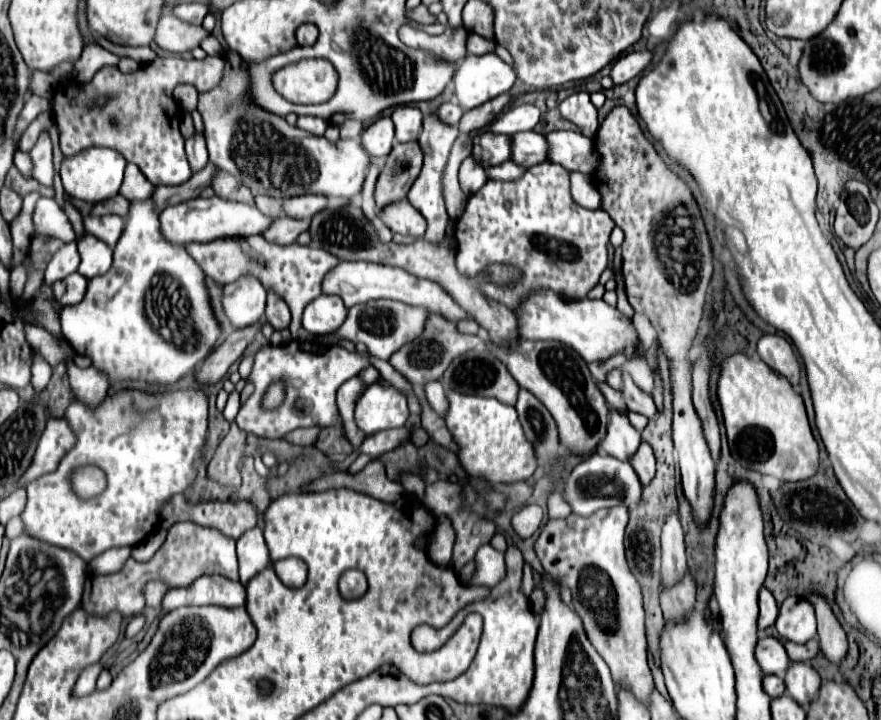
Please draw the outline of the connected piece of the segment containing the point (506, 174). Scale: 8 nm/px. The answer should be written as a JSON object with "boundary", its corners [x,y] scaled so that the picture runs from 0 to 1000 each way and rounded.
{"boundary":[[[571,225],[569,231],[557,231],[555,233],[555,247],[557,250],[582,250],[582,247],[589,247],[596,236],[585,228],[585,225]]]}

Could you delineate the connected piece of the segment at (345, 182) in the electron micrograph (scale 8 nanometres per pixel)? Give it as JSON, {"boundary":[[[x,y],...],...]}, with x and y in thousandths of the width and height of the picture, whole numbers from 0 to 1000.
{"boundary":[[[255,67],[251,114],[237,128],[226,128],[224,142],[230,178],[235,178],[240,228],[278,253],[285,267],[310,269],[312,275],[342,269],[401,275],[410,267],[419,233],[419,214],[407,197],[385,194],[383,200],[376,200],[367,189],[355,189],[339,175],[328,175],[321,161],[292,147],[283,125],[283,86],[271,72]]]}

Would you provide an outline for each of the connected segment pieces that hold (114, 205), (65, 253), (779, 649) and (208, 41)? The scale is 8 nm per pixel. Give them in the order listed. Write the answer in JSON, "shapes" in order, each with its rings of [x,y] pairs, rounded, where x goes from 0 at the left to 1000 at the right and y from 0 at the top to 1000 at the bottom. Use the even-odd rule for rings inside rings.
{"shapes":[[[[133,269],[133,275],[126,275],[124,281],[108,283],[103,297],[115,297],[115,300],[119,300],[119,297],[135,297],[135,300],[142,300],[144,292],[146,292],[146,281],[137,269]]],[[[87,336],[72,339],[58,358],[58,364],[51,372],[51,392],[62,394],[78,381],[87,378],[90,372],[90,350],[87,350]]],[[[873,883],[864,886],[864,892],[859,894],[859,917],[864,919],[866,936],[889,939],[898,925],[898,914],[893,911],[889,894],[882,886]]],[[[237,47],[237,53],[233,53],[233,56],[228,58],[228,67],[230,67],[237,78],[246,78],[246,75],[251,75],[251,72],[253,72],[253,67],[251,67],[249,56],[246,56],[244,50],[240,50],[240,47]]]]}

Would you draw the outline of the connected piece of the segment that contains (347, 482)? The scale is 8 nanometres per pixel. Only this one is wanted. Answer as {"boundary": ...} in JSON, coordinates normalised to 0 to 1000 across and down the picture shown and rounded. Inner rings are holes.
{"boundary":[[[421,639],[405,661],[394,656],[380,658],[376,664],[364,664],[353,675],[353,683],[364,683],[373,678],[401,678],[407,683],[417,683],[419,689],[439,699],[449,697],[460,685],[457,675],[439,667],[437,644],[430,639]]]}

